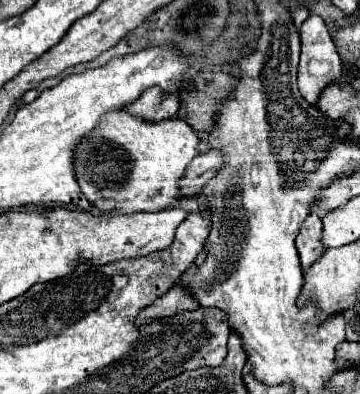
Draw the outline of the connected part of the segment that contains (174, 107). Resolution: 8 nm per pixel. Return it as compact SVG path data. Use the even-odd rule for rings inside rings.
M152 87L150 91L142 91L140 99L130 103L126 111L130 111L132 115L142 115L148 121L172 119L178 111L178 95L162 95L158 87Z

